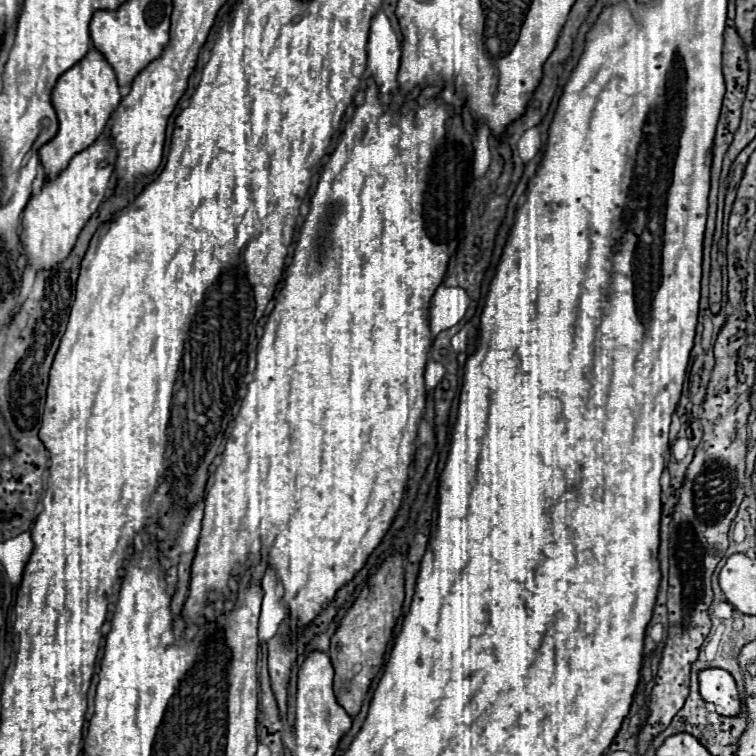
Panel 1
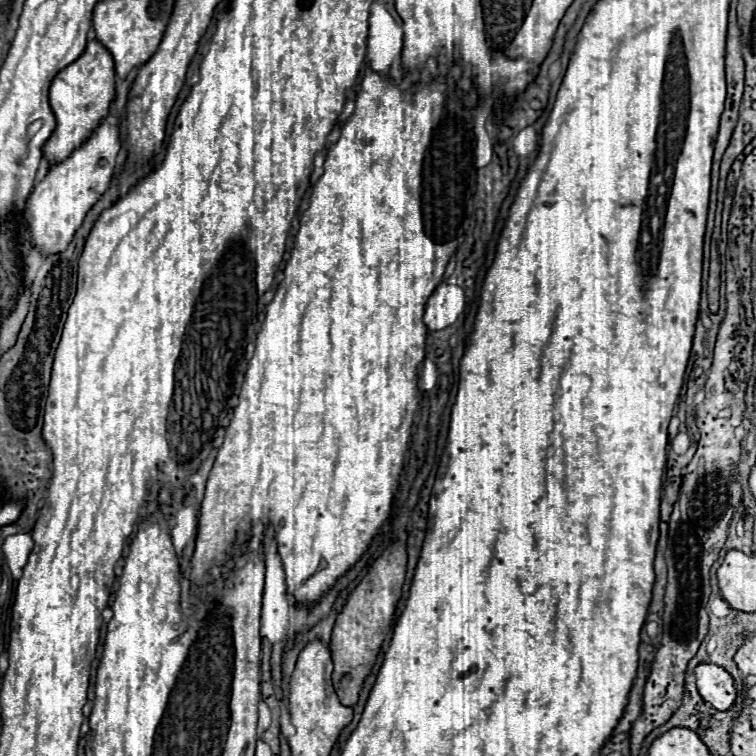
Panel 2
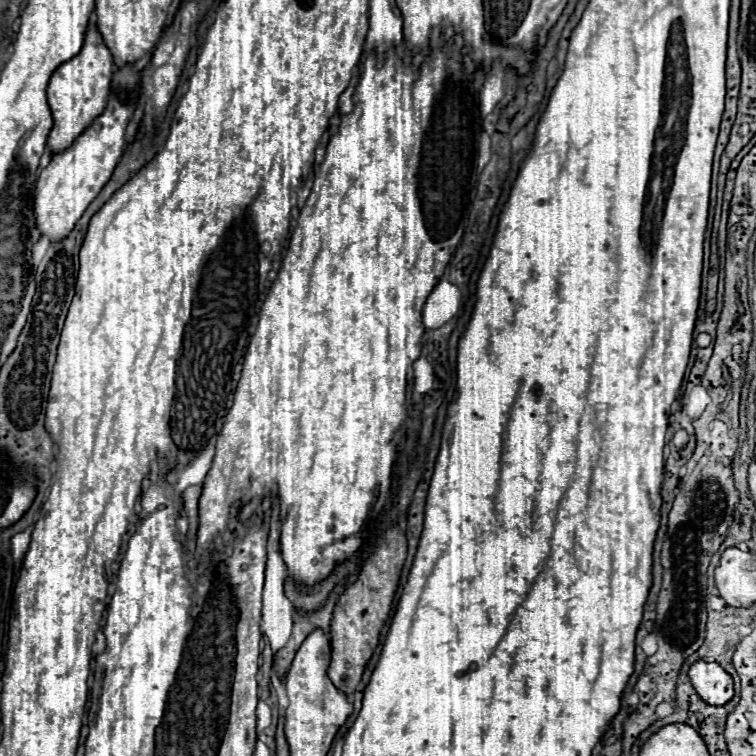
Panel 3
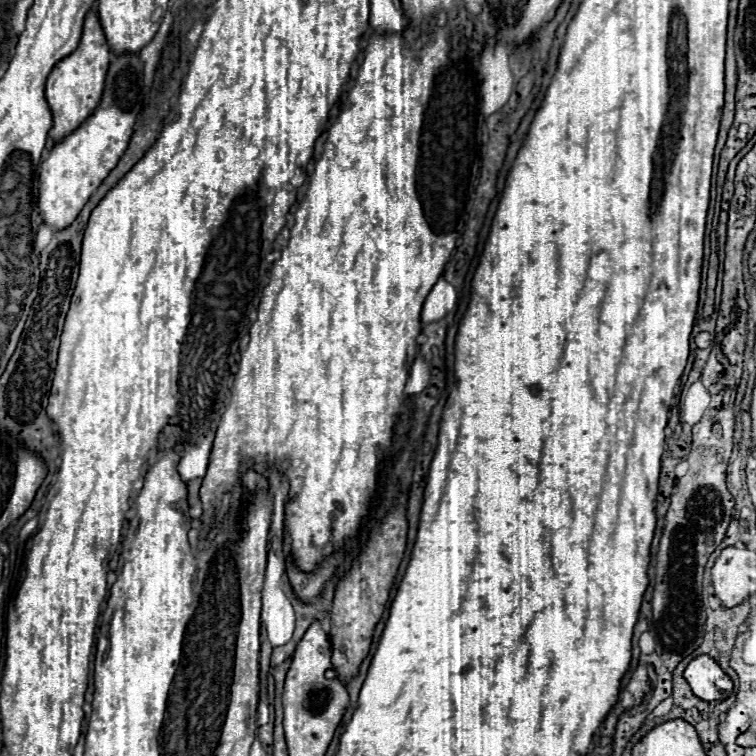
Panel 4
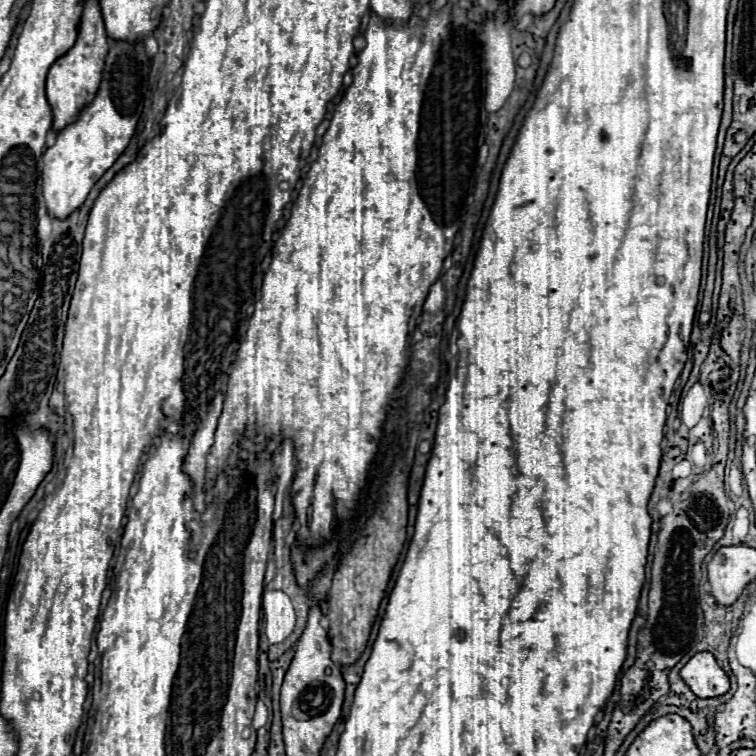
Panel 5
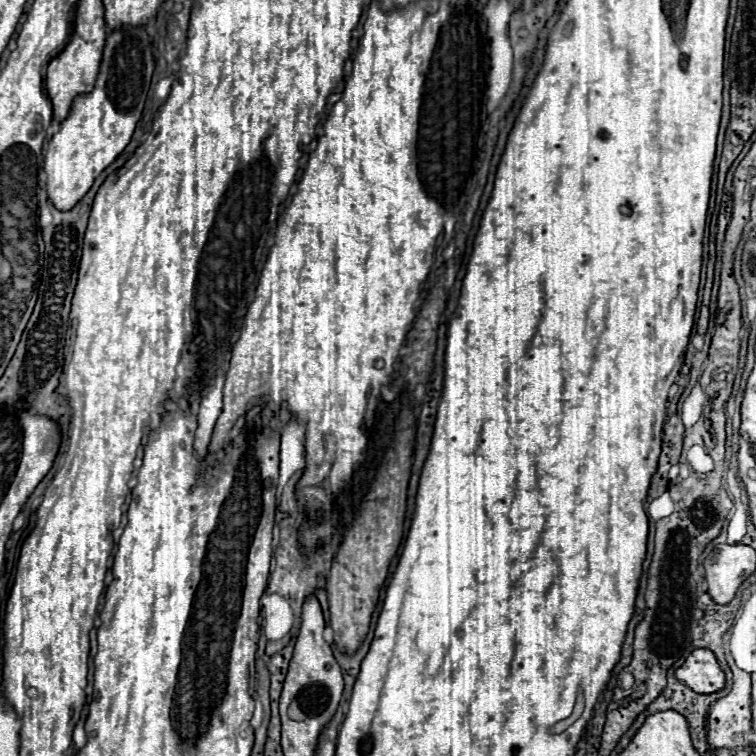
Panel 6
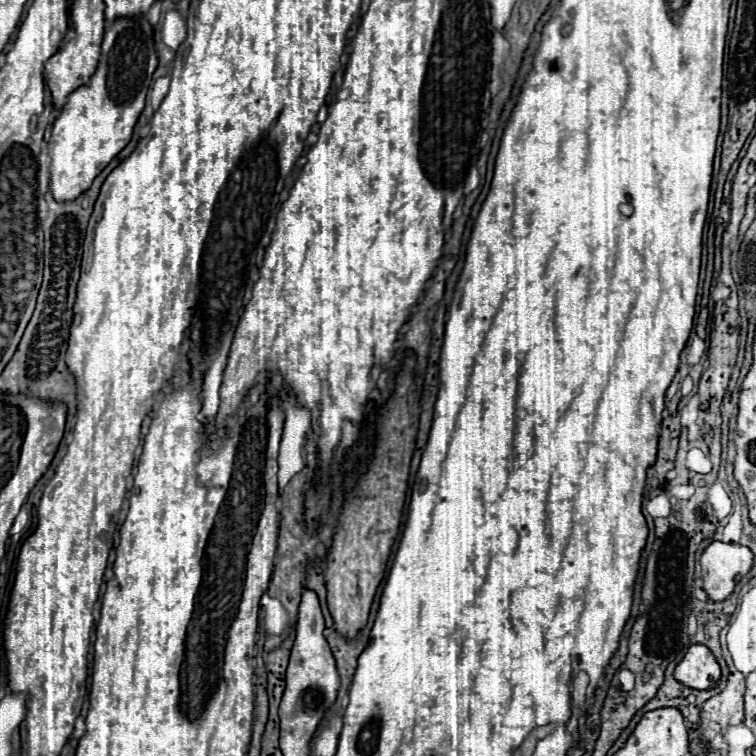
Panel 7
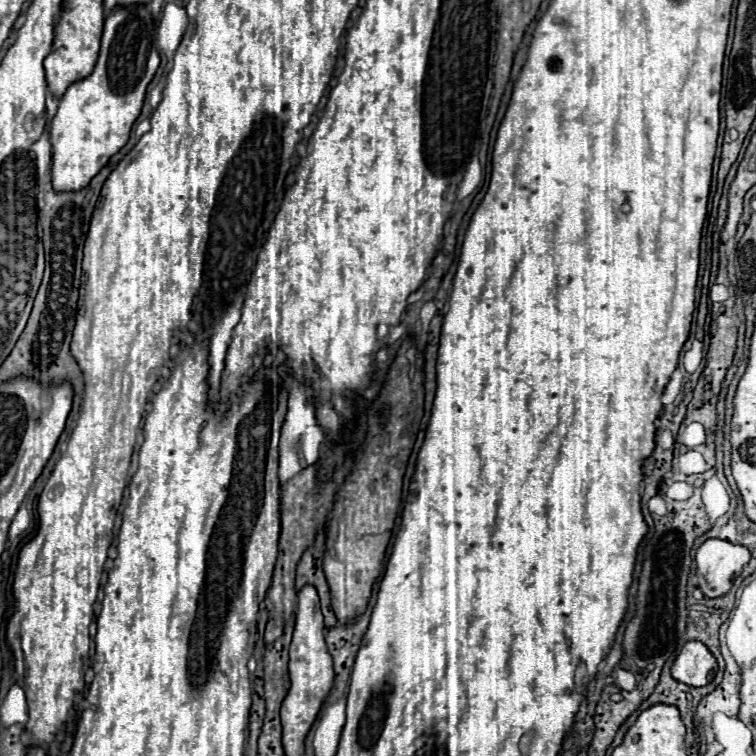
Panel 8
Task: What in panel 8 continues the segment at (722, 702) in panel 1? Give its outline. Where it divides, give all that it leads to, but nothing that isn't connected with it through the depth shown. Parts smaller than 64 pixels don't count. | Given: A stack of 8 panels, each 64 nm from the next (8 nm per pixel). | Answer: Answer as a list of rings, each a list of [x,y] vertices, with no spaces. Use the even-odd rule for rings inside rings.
[[[686,642],[672,666],[672,676],[678,682],[700,688],[710,684],[716,670],[718,662],[702,642]]]

